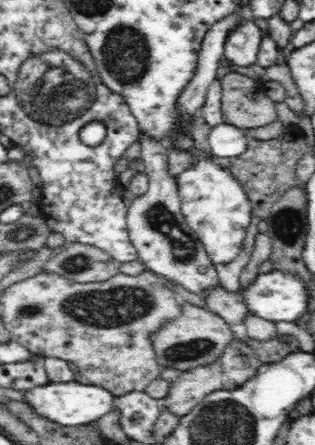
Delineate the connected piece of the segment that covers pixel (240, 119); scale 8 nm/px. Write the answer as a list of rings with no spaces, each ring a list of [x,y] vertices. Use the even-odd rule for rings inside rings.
[[[231,72],[222,78],[222,118],[227,125],[233,125],[241,130],[259,128],[277,121],[275,103],[267,95],[266,82],[260,78],[249,78],[239,73]]]

